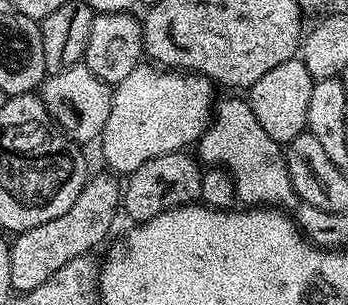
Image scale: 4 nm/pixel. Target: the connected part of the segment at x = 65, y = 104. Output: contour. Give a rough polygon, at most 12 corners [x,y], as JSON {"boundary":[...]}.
{"boundary":[[74,63],[41,84],[51,122],[86,145],[109,121],[112,84]]}

